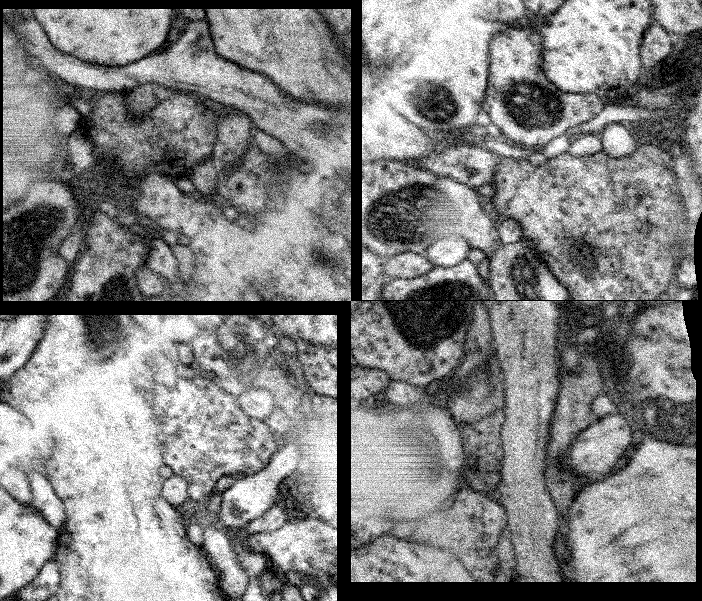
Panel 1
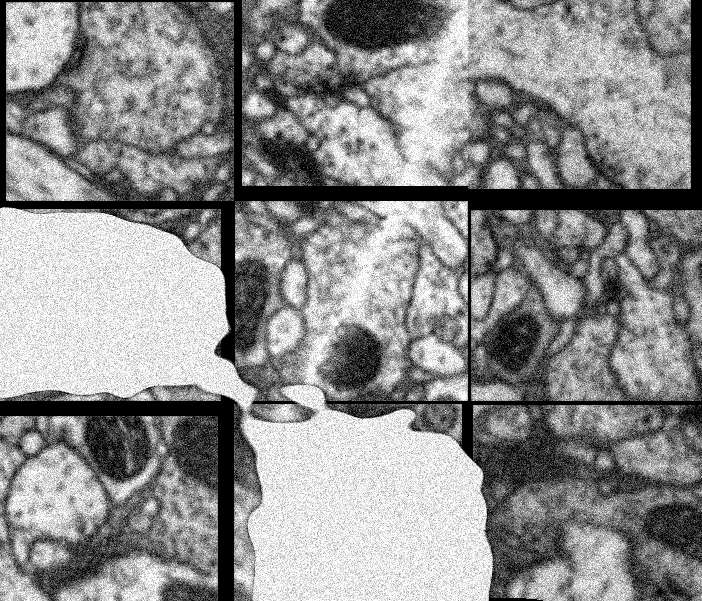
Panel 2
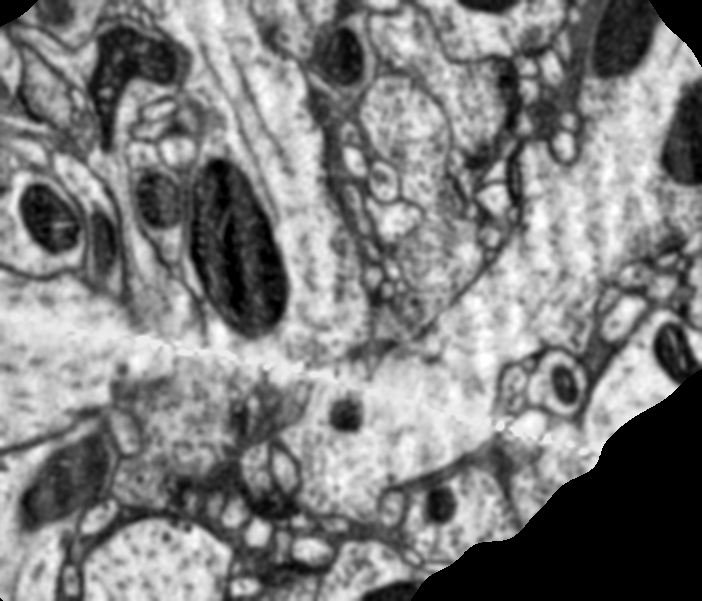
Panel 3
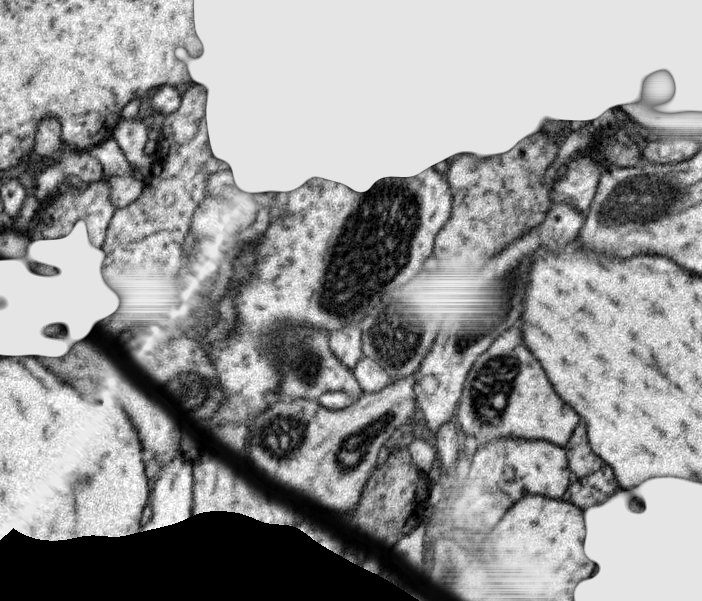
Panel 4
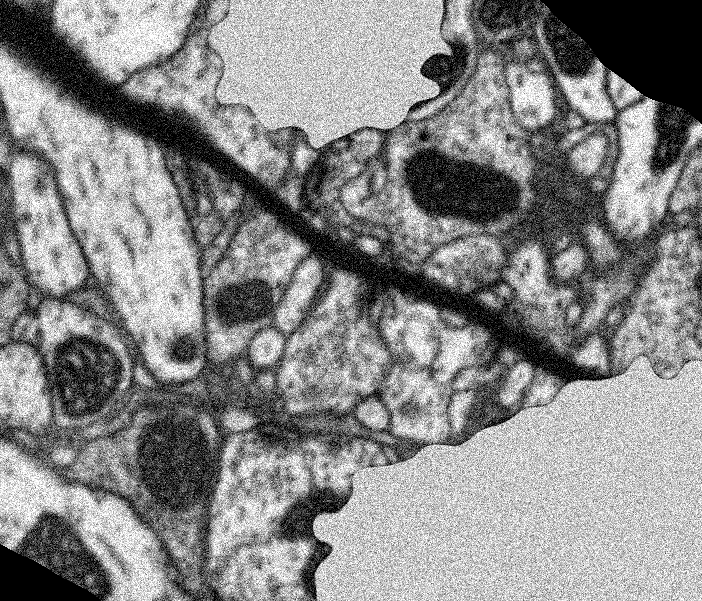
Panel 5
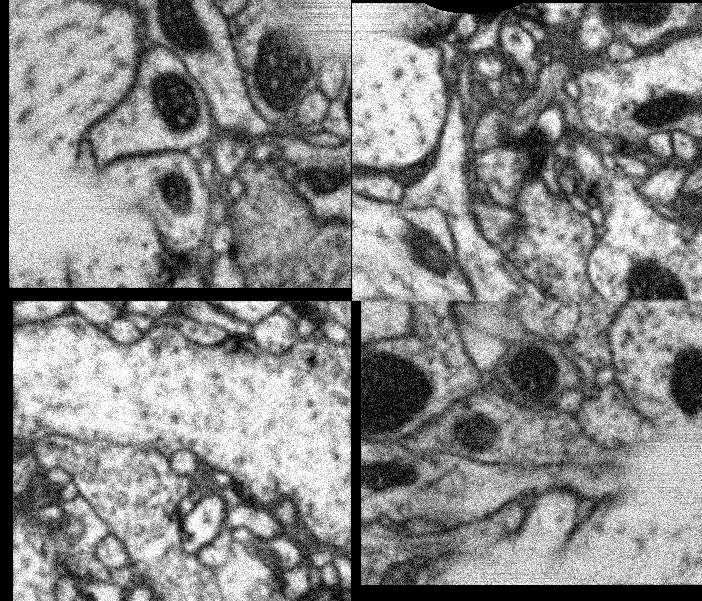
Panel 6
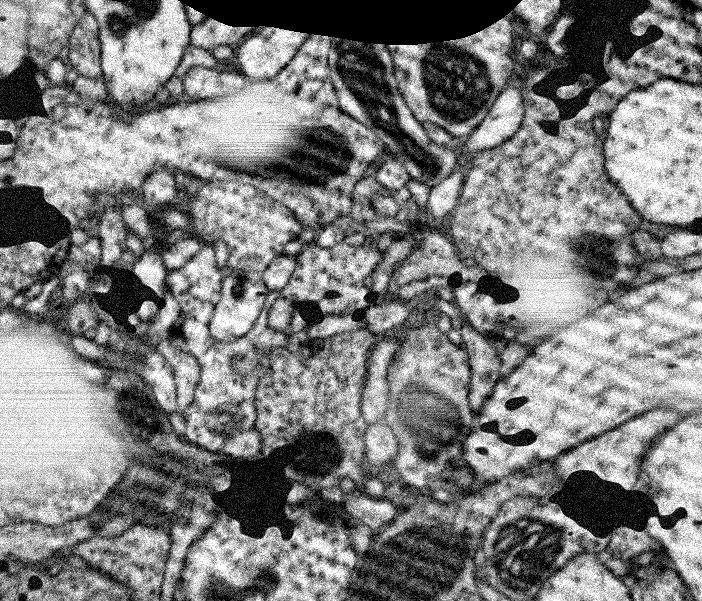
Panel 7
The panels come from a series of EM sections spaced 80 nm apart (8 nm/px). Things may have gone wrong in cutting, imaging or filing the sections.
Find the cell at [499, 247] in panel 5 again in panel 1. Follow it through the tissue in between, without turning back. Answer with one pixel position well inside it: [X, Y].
[205, 434]

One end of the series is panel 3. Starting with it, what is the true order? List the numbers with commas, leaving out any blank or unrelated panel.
3, 4, 6, 1, 2, 7, 5

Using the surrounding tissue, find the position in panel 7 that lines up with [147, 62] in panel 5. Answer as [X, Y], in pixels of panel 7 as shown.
[620, 185]

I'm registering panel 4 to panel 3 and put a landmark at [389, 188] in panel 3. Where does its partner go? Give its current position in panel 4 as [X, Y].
[201, 215]

